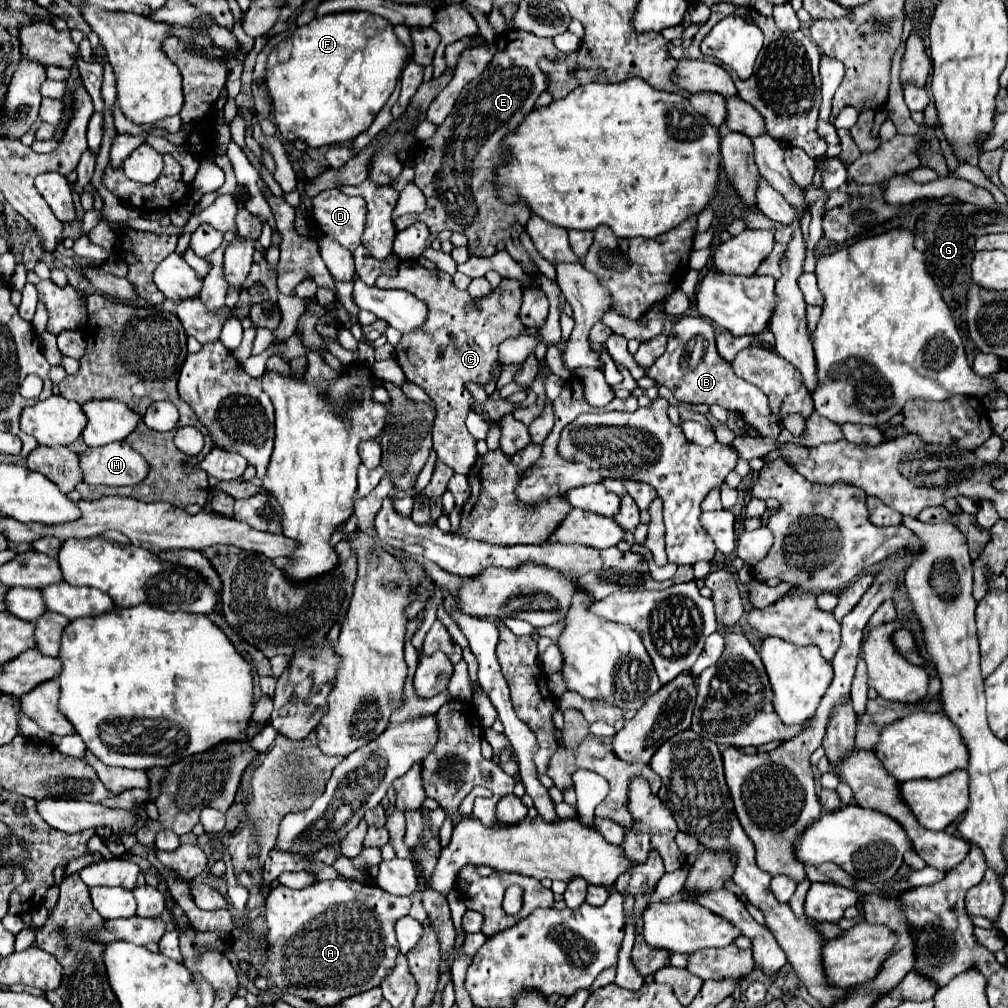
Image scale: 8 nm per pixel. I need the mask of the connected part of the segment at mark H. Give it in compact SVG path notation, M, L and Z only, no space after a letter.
M112 442L80 452L80 470L82 480L92 486L132 486L146 478L148 464L126 442Z

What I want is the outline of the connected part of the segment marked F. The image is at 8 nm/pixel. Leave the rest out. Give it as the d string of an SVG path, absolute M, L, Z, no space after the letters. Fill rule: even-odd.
M368 12L326 14L296 28L292 36L270 50L266 62L266 82L274 100L274 120L280 136L288 142L302 140L312 148L354 142L354 138L372 124L376 114L388 102L404 60L406 48L398 42L394 30L390 30L390 24ZM288 44L290 56L282 62L280 54Z

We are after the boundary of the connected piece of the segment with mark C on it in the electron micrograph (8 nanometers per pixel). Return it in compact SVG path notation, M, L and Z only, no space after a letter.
M358 246L354 250L354 264L356 276L368 286L374 286L376 282L378 288L408 290L428 304L426 326L418 332L402 336L396 346L396 360L402 366L406 378L422 386L426 394L436 402L436 420L432 436L438 458L448 464L456 474L468 474L468 470L478 458L478 452L476 438L470 436L464 426L464 420L472 408L472 394L466 390L466 386L470 382L486 386L494 378L500 342L504 342L506 338L522 336L522 332L526 330L520 320L520 306L524 294L522 284L512 278L502 278L498 288L494 288L488 296L476 300L470 296L468 290L458 290L450 274L440 270L428 270L410 260L400 262L396 254L390 254L384 260L376 260L368 254L364 246Z

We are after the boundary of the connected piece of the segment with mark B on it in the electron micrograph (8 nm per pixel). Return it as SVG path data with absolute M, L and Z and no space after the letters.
M684 316L680 318L670 334L668 334L668 346L666 352L646 370L648 378L654 378L658 384L666 386L676 400L680 402L692 402L692 404L718 404L726 410L738 412L748 424L752 424L760 436L764 438L778 438L782 432L782 426L778 418L772 414L768 406L768 398L746 380L738 378L732 372L730 362L726 362L714 344L712 324L704 318Z

